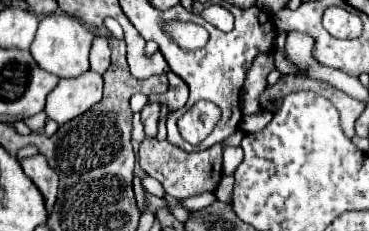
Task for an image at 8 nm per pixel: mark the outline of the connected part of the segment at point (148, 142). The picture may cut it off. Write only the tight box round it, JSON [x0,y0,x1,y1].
[139,131,243,199]

